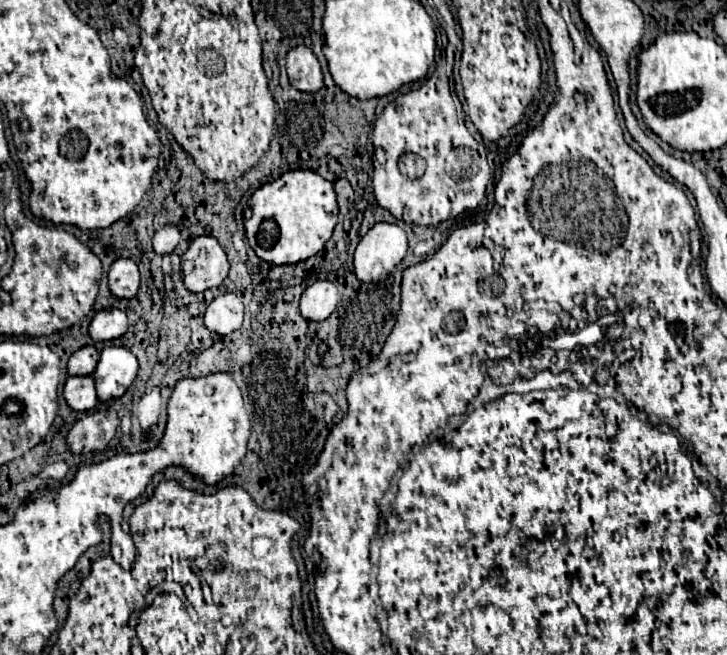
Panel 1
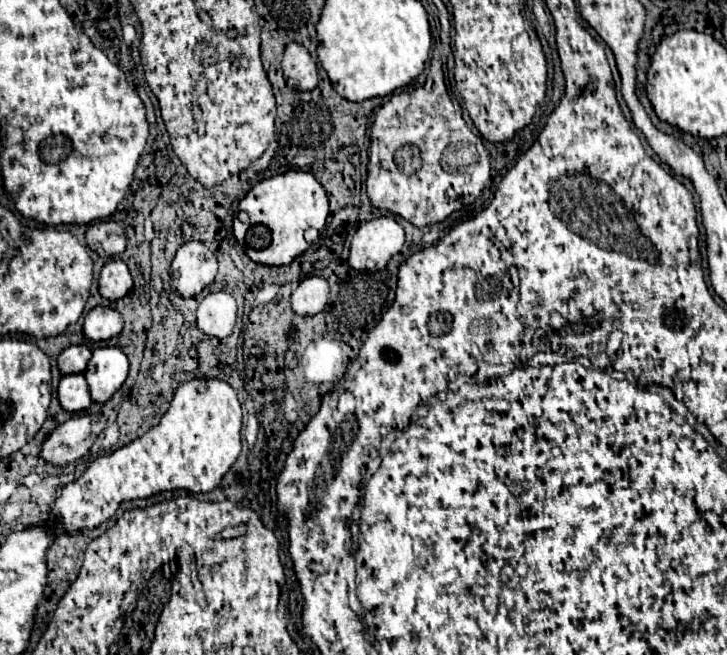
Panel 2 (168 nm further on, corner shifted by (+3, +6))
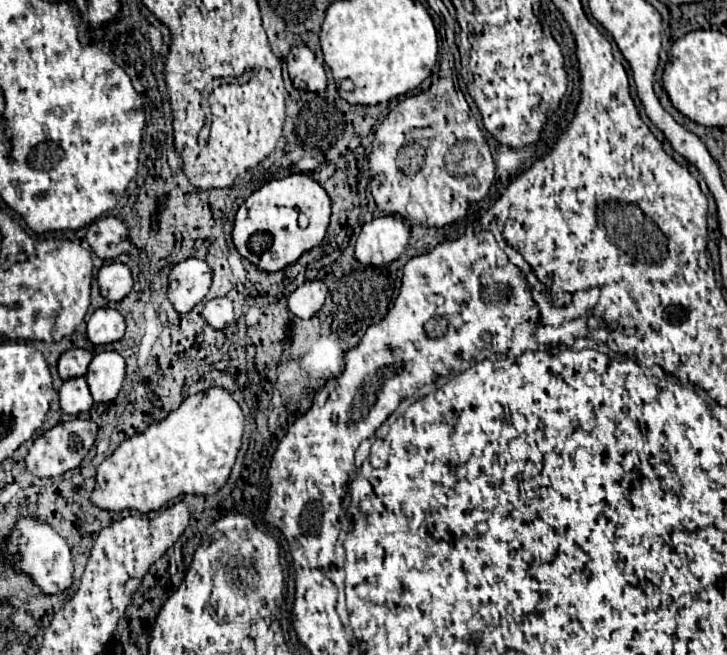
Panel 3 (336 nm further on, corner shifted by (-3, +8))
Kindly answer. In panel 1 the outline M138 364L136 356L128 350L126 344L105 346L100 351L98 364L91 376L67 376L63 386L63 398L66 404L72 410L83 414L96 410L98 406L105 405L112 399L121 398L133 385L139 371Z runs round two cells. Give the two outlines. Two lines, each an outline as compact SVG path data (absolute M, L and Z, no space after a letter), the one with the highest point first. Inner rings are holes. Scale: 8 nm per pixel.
M126 344L105 346L100 351L98 364L91 374L100 405L121 398L131 388L139 371L138 364Z
M92 375L67 376L63 389L66 404L76 412L89 413L100 406Z

